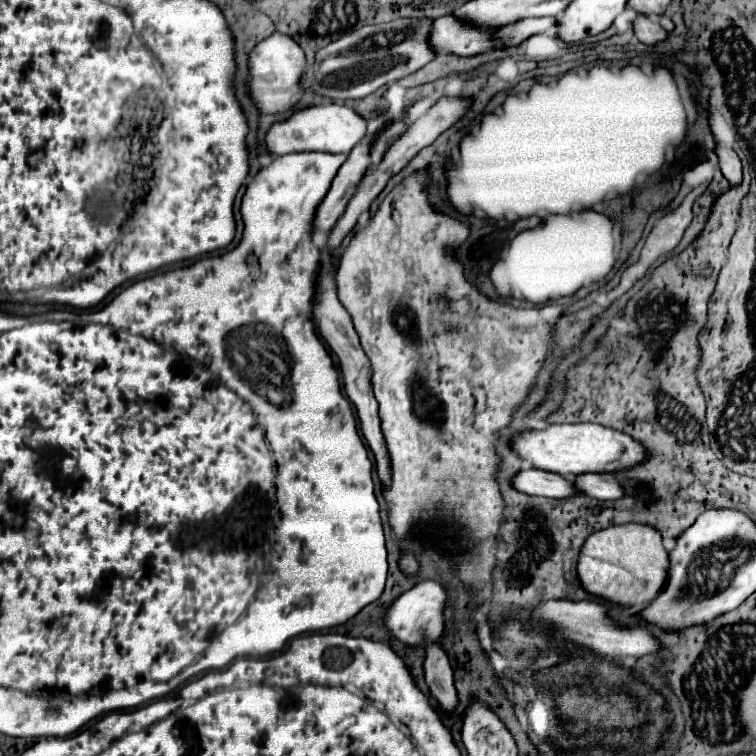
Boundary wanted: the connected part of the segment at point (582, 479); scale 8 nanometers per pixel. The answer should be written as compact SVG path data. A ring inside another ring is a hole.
M582 473L568 477L576 489L588 497L606 501L606 499L620 499L622 489L620 483L608 473Z

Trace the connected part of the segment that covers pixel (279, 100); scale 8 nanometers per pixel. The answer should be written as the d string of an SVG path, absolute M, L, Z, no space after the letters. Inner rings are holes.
M272 33L256 45L248 55L248 91L254 99L254 105L260 113L278 113L286 111L292 103L292 95L296 95L300 87L300 77L304 73L304 51L294 43L292 37L282 33Z

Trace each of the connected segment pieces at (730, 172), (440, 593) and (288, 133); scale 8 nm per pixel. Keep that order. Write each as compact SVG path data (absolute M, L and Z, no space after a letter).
M716 145L716 155L720 159L720 171L722 175L730 181L732 187L736 187L742 181L742 165L740 165L740 157L734 153L732 147L724 147L724 145Z
M420 581L394 601L394 605L386 613L386 625L400 641L406 641L408 645L422 645L426 637L432 637L438 641L444 633L446 599L448 599L448 593L438 581Z
M324 103L312 105L292 113L286 121L274 123L266 133L266 147L270 155L286 155L300 151L326 151L326 153L344 153L348 155L352 147L364 139L368 129L368 121L358 115L350 105L340 103Z

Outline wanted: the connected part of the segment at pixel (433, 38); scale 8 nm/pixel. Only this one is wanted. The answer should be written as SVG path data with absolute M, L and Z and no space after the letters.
M440 17L432 23L430 29L430 37L428 43L432 45L432 49L436 53L448 53L448 55L458 55L458 57L470 57L470 55L478 55L488 51L488 47L492 47L492 35L496 33L496 29L492 31L482 31L482 29L468 29L468 25L456 25L456 21L452 21L452 17Z

